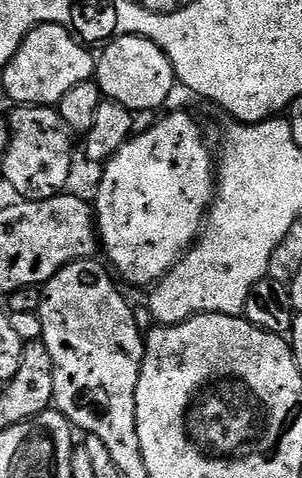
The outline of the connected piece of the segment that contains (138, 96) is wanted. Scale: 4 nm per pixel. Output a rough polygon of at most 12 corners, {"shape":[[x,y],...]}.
{"shape":[[142,36],[108,41],[95,60],[104,99],[134,114],[168,102],[173,67]]}

